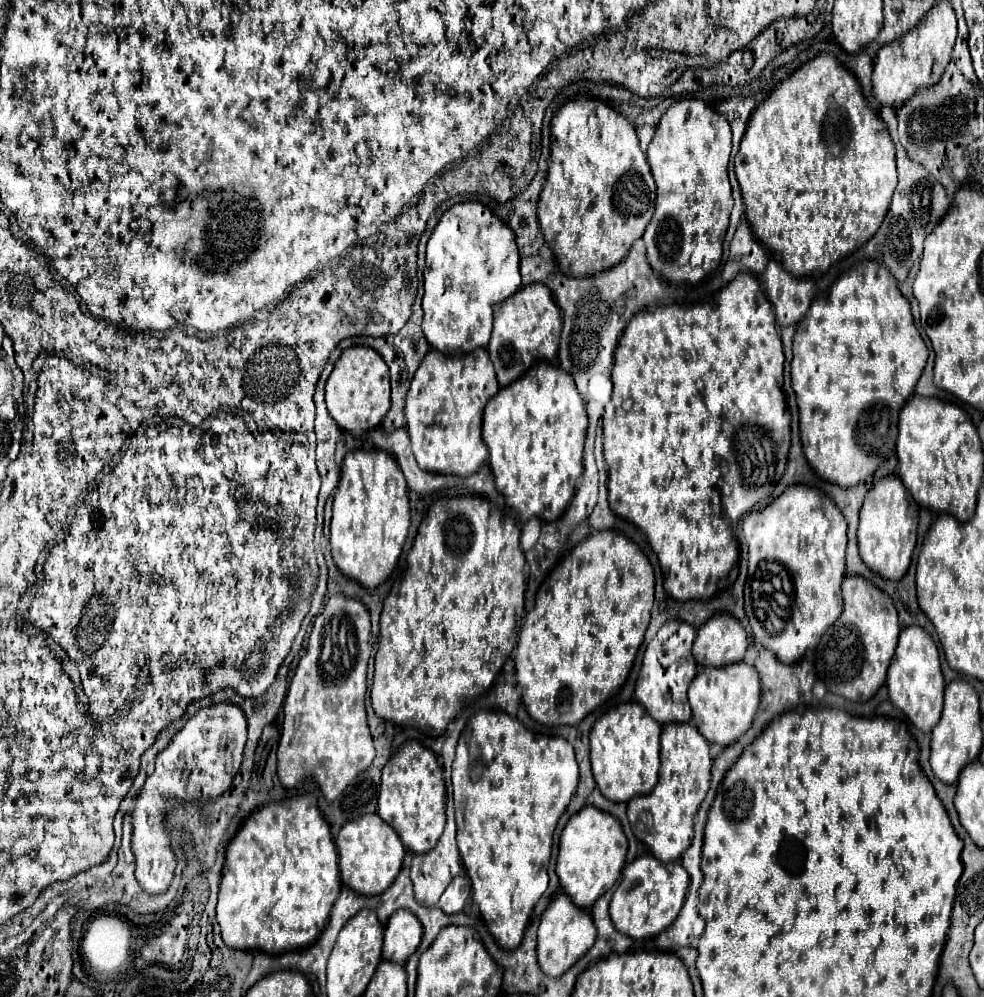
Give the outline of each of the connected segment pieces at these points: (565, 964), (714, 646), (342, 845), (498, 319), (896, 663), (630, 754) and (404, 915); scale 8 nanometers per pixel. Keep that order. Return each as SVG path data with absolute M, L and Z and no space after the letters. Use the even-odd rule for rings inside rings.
M566 894L556 896L544 910L538 928L538 964L542 972L550 978L562 976L580 956L588 952L588 948L592 948L594 940L596 940L596 928L592 916L576 908Z
M726 612L714 614L696 634L692 654L702 666L724 666L744 660L748 634L744 626Z
M364 814L348 824L336 836L336 850L340 858L340 876L342 882L360 896L382 894L396 880L402 860L406 854L400 836L392 826L388 826L378 814Z
M528 284L512 294L508 300L496 304L494 308L494 330L488 344L490 360L496 368L498 384L508 386L520 378L528 368L540 360L552 362L558 352L558 340L562 330L560 308L554 302L552 292L546 284Z
M908 626L900 632L896 654L888 668L886 684L892 704L900 708L918 730L932 730L932 726L940 720L940 710L944 704L944 678L940 672L938 646L924 628Z
M638 702L620 704L616 710L604 714L600 720L596 720L596 724L592 726L592 732L590 732L590 762L592 762L596 786L608 800L628 802L632 796L642 794L642 792L646 794L654 788L654 784L658 782L658 766L660 766L660 758L658 758L660 732L662 732L662 726Z
M396 910L384 928L382 958L406 964L408 956L416 952L422 938L420 920L408 910Z

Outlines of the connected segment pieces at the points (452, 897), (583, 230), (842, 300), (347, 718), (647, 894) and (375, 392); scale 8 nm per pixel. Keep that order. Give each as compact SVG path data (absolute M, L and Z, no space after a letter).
M456 876L448 888L444 890L438 906L446 912L446 914L456 914L464 908L466 900L470 898L470 880L466 876Z
M576 96L566 102L552 118L550 134L550 166L546 186L542 188L538 200L538 224L544 240L552 246L564 274L592 276L616 266L628 254L634 240L642 238L654 214L654 178L646 154L640 148L634 122L630 122L624 114L612 110L600 98Z
M862 260L852 270L848 270L846 274L842 274L828 290L824 290L822 294L818 294L814 298L812 310L808 310L808 314L804 316L804 320L796 326L796 334L794 334L792 388L796 392L796 402L798 402L798 410L800 410L800 436L802 436L804 454L806 454L806 460L810 462L810 466L814 468L814 472L820 478L824 478L828 482L836 482L838 486L856 486L856 484L866 482L868 478L872 478L872 474L876 472L876 468L894 450L898 412L904 406L904 402L914 394L914 386L916 386L916 382L918 382L918 378L920 378L920 374L922 374L922 370L926 366L926 360L928 360L928 348L926 348L926 344L924 344L918 328L914 326L910 304L900 294L896 278L890 274L890 270L884 264L880 264L876 260Z
M346 594L328 598L320 616L316 616L310 632L306 656L300 660L294 678L290 680L288 696L284 700L284 724L278 746L278 778L282 786L292 788L304 776L314 776L326 800L334 800L354 776L366 770L374 758L372 734L366 720L366 666L370 658L370 612L358 600Z
M642 854L634 862L630 862L624 872L618 890L610 902L610 918L614 926L628 934L630 938L650 938L668 928L680 914L680 908L686 898L690 878L680 862L672 862L672 866L664 866L652 854Z
M352 346L342 352L326 382L326 406L336 424L354 436L362 436L382 424L390 408L390 374L376 350Z

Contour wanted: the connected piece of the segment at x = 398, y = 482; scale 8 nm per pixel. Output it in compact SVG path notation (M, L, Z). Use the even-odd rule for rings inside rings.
M352 450L342 462L342 476L332 504L330 548L336 566L362 586L382 584L394 570L410 528L408 486L396 460L384 450Z

